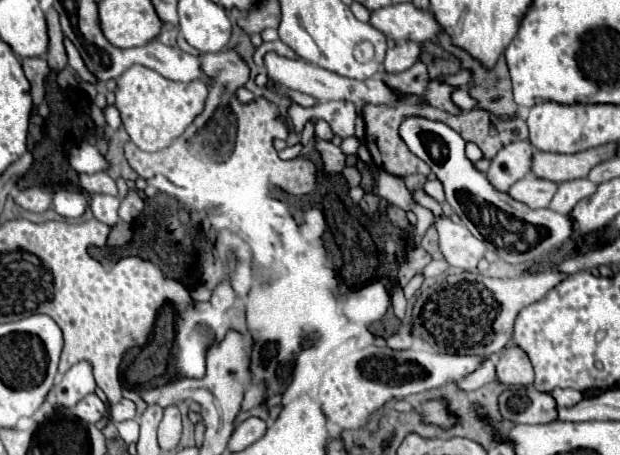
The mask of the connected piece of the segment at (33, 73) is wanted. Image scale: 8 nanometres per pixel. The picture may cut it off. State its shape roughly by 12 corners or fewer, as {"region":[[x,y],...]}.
{"region":[[45,57],[21,59],[31,83],[33,105],[45,97],[49,65]]}

